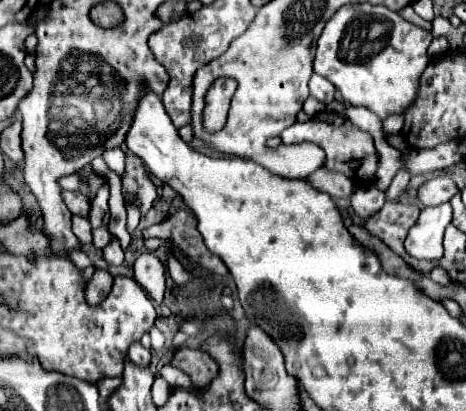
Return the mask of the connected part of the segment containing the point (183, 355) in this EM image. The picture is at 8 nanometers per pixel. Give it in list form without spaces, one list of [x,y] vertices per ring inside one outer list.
[[[191,347],[177,349],[171,359],[171,365],[185,371],[197,387],[207,387],[219,375],[217,361],[207,353]]]

